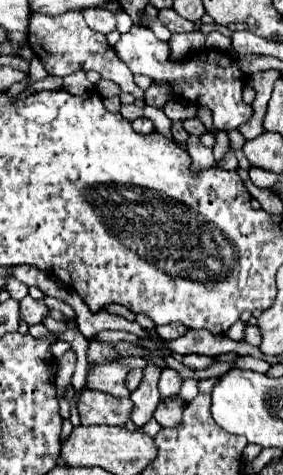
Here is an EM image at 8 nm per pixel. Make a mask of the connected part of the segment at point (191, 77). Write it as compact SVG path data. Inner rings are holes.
M133 25L129 33L121 35L121 39L115 45L115 51L127 63L131 73L147 75L153 81L165 81L171 85L171 89L177 97L183 97L195 105L209 107L213 111L215 127L221 131L237 129L253 115L251 105L245 105L241 99L245 75L239 71L237 63L225 53L201 51L189 59L171 63L169 61L169 55L171 55L169 43L159 41L147 27L141 27L141 25Z

